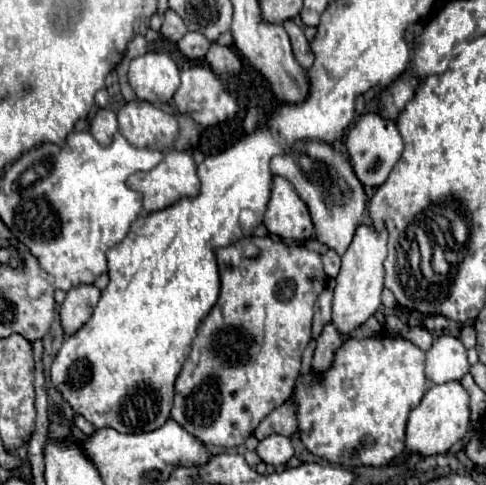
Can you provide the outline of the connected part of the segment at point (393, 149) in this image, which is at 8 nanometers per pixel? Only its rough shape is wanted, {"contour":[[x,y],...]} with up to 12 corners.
{"contour":[[363,114],[345,144],[357,178],[381,186],[403,152],[397,124]]}

